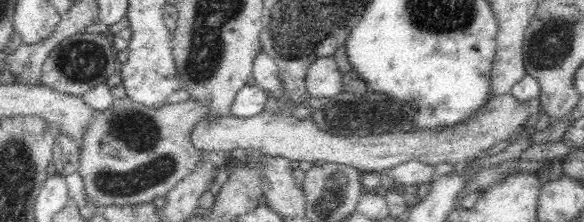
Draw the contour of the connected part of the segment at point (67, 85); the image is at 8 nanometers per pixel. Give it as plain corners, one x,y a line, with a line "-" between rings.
78,33
59,42
49,53
42,70
42,85
58,91
81,97
92,87
106,83
119,69
119,50
102,33

